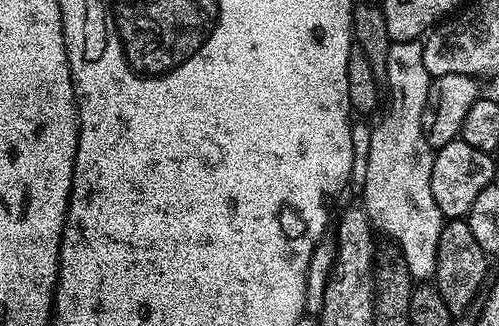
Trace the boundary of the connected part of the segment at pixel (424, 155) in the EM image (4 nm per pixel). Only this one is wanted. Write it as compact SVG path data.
M419 40L392 43L385 81L391 86L391 110L376 126L375 140L367 144L367 165L363 168L362 211L366 212L368 220L380 225L398 241L395 241L397 249L415 278L434 277L437 242L445 223L433 199L431 185L436 149L423 139L425 98L429 98L432 79L429 70L425 70L423 46Z

